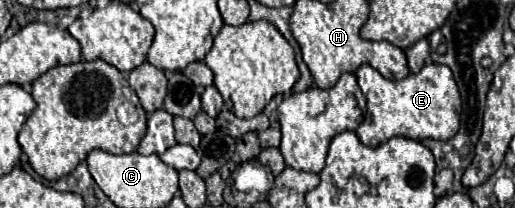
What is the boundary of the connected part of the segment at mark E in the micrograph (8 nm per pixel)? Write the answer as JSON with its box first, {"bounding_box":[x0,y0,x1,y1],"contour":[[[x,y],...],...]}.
{"bounding_box":[356,63,462,147],"contour":[[[428,63],[420,73],[408,75],[402,81],[384,79],[370,65],[360,65],[356,71],[358,85],[368,101],[364,121],[356,129],[358,139],[368,147],[378,147],[392,137],[408,139],[440,139],[448,141],[460,129],[462,101],[454,77],[446,65]]]}

